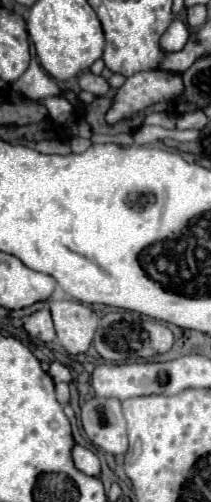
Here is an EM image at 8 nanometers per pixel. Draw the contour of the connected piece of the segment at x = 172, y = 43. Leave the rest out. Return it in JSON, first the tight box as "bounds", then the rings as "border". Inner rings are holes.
{"bounds":[161,20,189,52],"border":[[[173,20],[173,24],[167,28],[167,32],[161,36],[161,48],[165,52],[177,52],[185,46],[189,40],[189,28],[183,20]]]}

